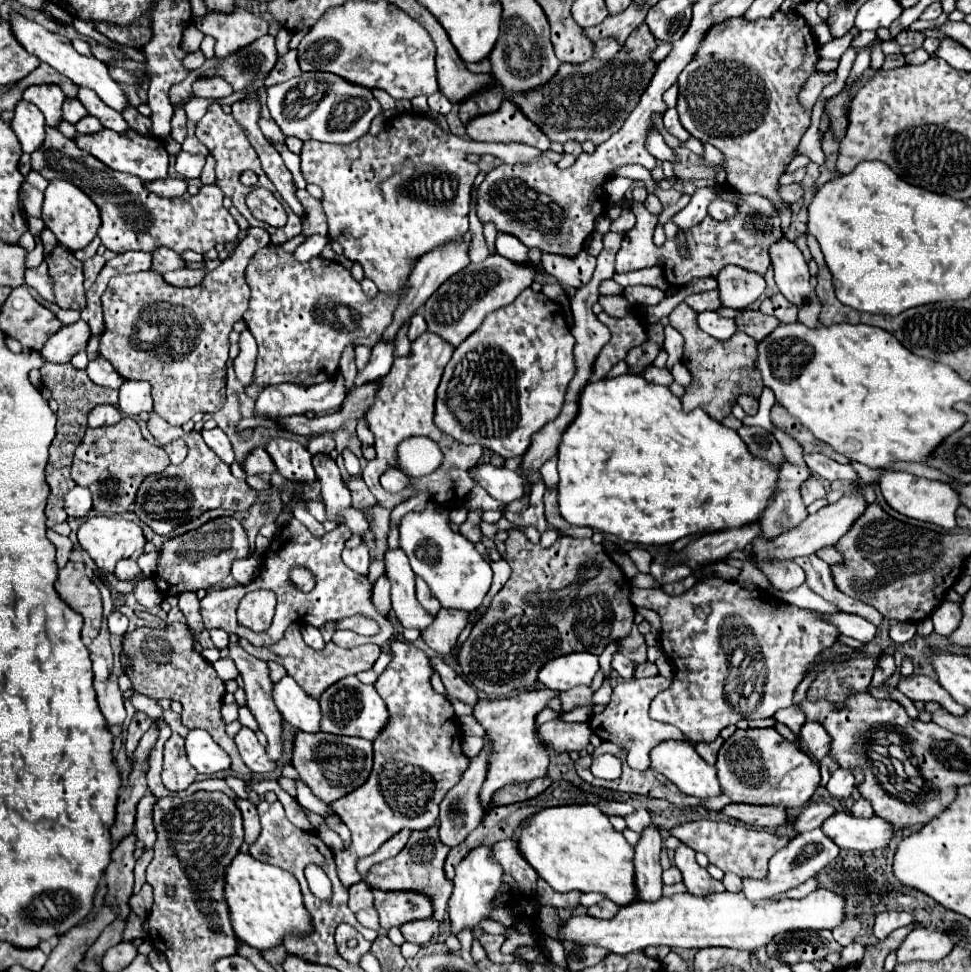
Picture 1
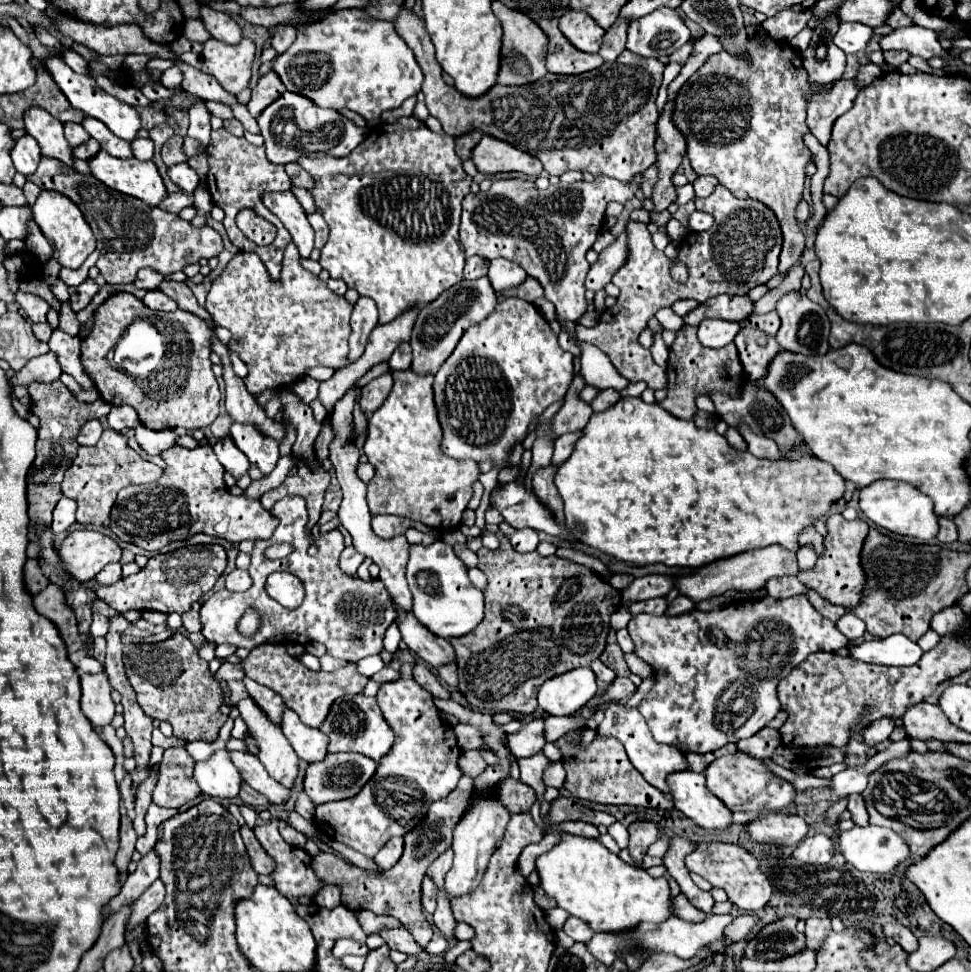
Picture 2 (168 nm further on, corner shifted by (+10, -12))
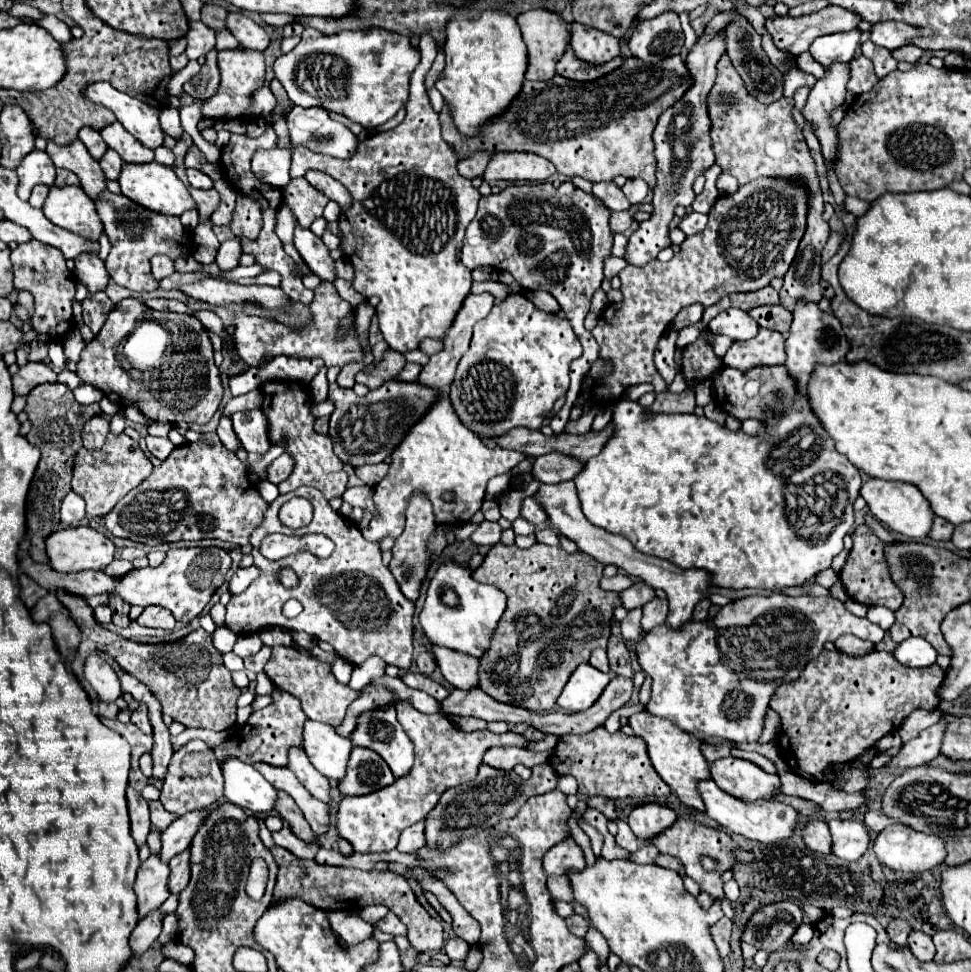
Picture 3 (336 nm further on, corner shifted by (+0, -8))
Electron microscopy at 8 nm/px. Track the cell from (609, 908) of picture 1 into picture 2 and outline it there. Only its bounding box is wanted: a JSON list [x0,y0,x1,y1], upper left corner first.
[563,917,593,943]

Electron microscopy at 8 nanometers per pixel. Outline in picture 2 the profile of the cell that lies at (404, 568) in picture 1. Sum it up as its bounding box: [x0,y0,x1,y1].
[395,609,455,667]

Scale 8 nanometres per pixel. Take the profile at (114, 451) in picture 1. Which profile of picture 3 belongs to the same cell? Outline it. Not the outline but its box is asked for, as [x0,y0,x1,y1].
[71,435,153,517]

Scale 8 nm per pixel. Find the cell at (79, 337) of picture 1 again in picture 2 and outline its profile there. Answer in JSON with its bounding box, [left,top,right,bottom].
[11,351,63,385]

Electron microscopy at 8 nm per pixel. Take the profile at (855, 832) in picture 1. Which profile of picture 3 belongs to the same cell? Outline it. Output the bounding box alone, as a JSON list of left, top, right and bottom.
[873,825,947,873]

